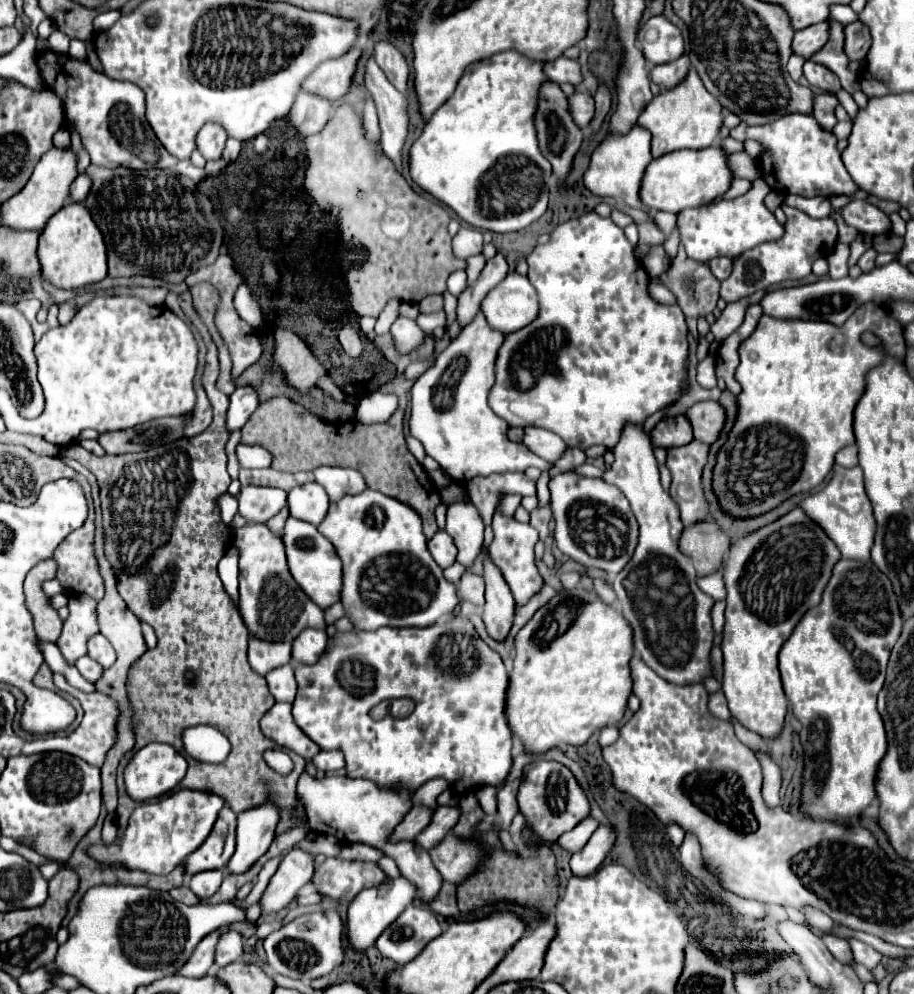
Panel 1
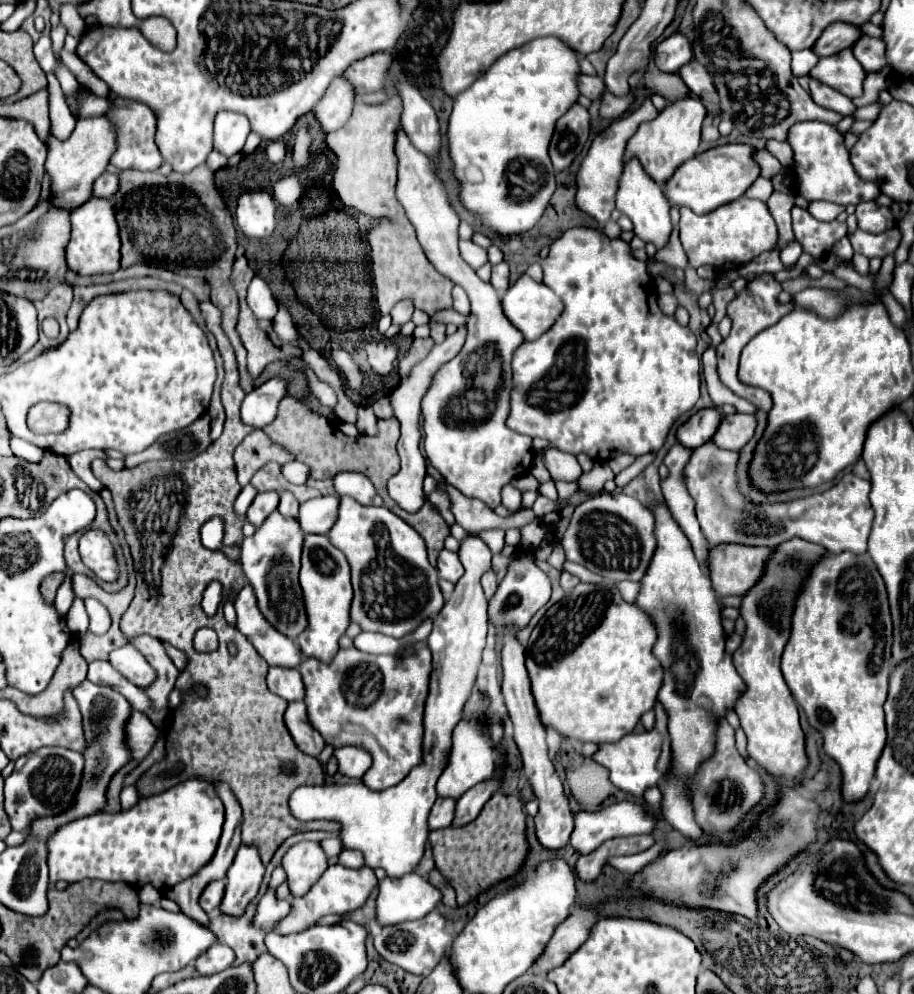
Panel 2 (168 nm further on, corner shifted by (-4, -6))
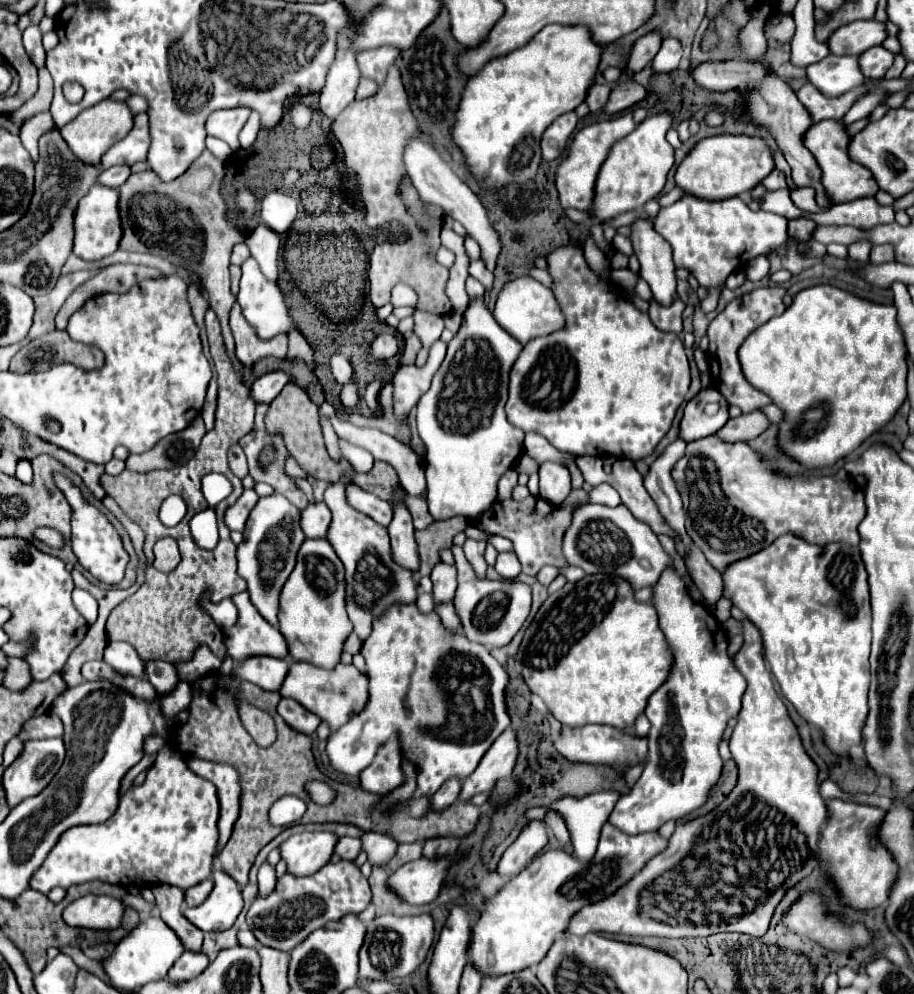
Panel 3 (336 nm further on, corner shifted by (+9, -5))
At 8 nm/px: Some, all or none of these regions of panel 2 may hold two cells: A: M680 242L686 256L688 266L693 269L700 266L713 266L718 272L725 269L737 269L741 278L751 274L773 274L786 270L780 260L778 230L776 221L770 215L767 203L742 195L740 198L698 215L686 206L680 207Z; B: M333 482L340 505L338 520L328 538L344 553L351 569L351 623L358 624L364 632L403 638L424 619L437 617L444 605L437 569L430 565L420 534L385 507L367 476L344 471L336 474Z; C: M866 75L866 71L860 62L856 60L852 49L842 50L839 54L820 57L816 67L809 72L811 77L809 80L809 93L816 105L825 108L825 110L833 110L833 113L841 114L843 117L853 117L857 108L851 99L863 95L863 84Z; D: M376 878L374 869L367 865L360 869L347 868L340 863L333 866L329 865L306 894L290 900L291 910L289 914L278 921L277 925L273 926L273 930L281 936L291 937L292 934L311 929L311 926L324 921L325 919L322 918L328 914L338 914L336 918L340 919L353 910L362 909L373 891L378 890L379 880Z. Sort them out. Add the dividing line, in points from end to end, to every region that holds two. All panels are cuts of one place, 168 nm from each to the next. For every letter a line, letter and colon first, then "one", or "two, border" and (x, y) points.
A: two, border (776, 248), (763, 251), (736, 268)
B: two, border (340, 497), (347, 495), (364, 505), (383, 505)
C: two, border (811, 78), (814, 77), (818, 81), (829, 85), (850, 99)
D: one

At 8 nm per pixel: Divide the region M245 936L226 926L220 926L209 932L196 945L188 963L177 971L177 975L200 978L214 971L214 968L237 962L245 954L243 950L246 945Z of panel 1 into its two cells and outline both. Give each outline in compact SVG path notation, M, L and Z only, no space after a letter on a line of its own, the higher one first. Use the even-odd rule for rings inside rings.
M220 926L213 932L209 932L207 936L203 936L202 940L196 945L196 949L194 949L188 963L177 971L177 975L200 978L210 973L210 971L214 971L217 944L222 934L228 930L228 927Z
M230 929L222 934L216 948L214 968L232 964L242 958L242 955L245 954L243 950L246 945L245 936Z

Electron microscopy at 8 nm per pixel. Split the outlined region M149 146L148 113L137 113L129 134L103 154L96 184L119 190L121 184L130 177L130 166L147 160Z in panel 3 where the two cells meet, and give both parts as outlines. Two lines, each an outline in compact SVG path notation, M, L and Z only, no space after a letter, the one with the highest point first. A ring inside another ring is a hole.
M141 112L134 116L133 127L125 138L113 145L110 151L106 151L101 158L102 170L113 166L132 166L146 161L150 146L150 134L148 113Z
M113 166L109 169L100 170L96 177L96 184L119 190L121 184L130 177L130 166Z

